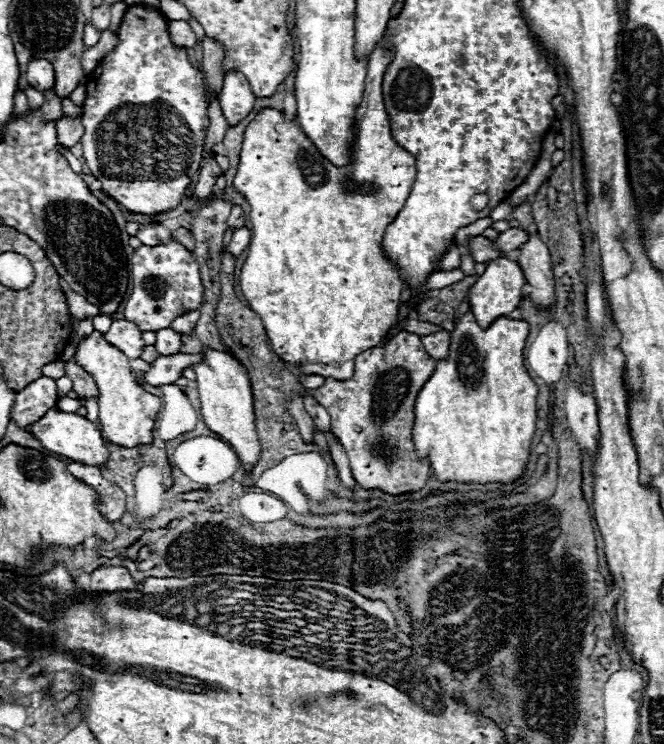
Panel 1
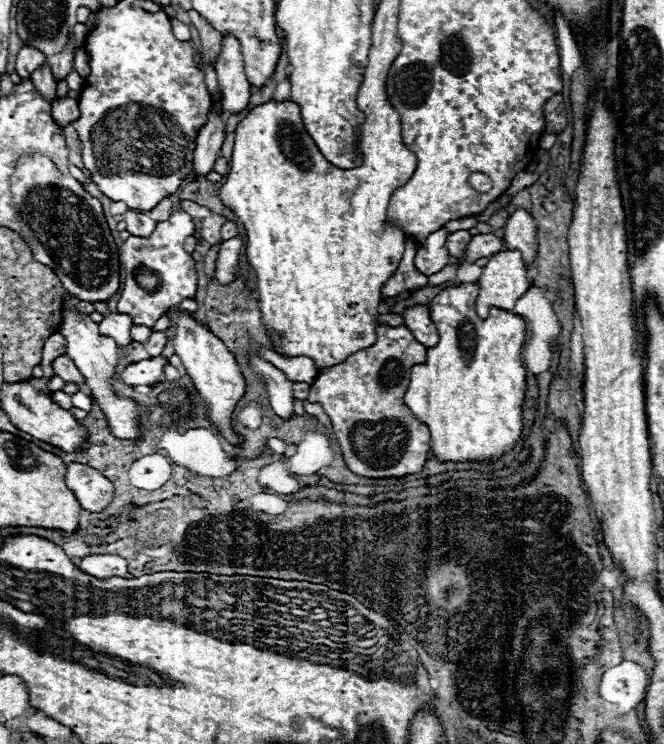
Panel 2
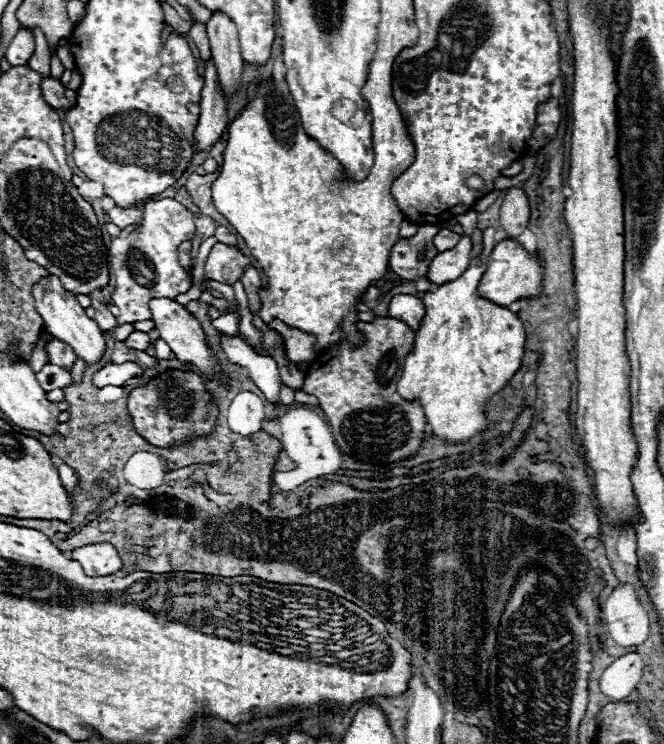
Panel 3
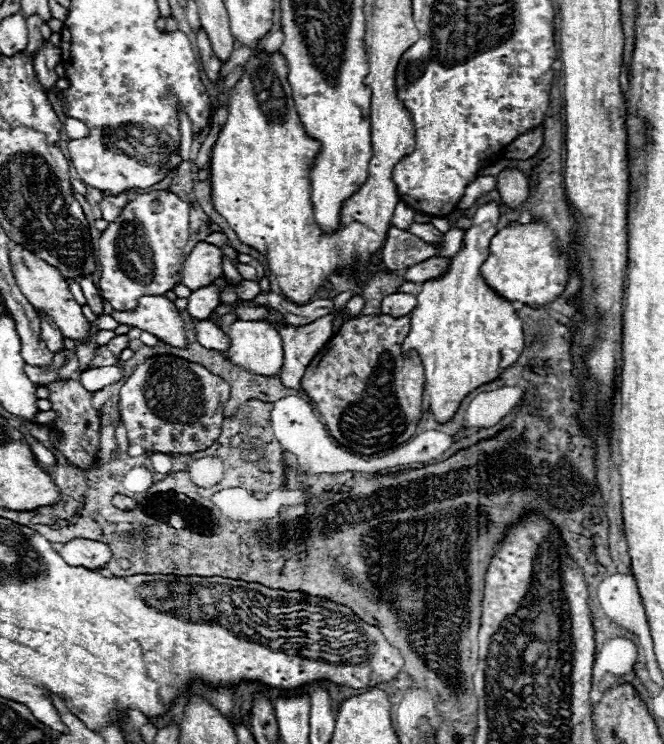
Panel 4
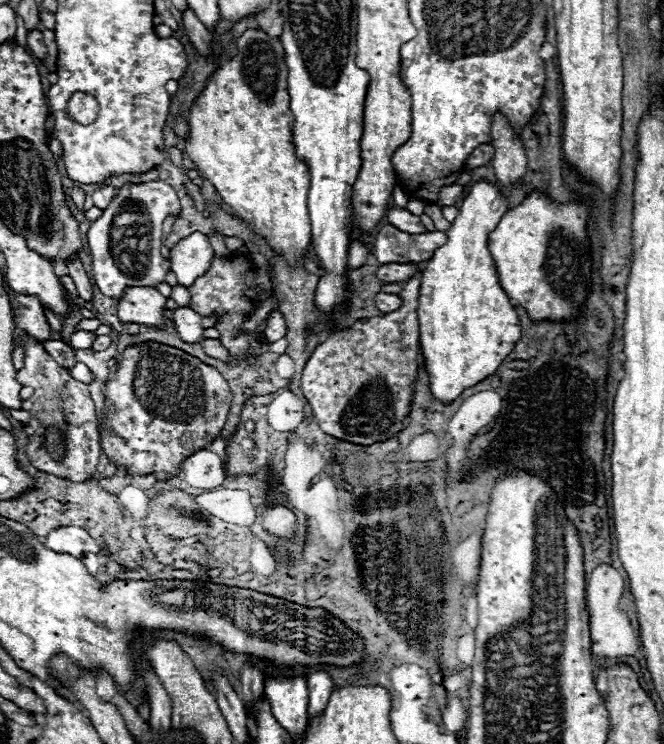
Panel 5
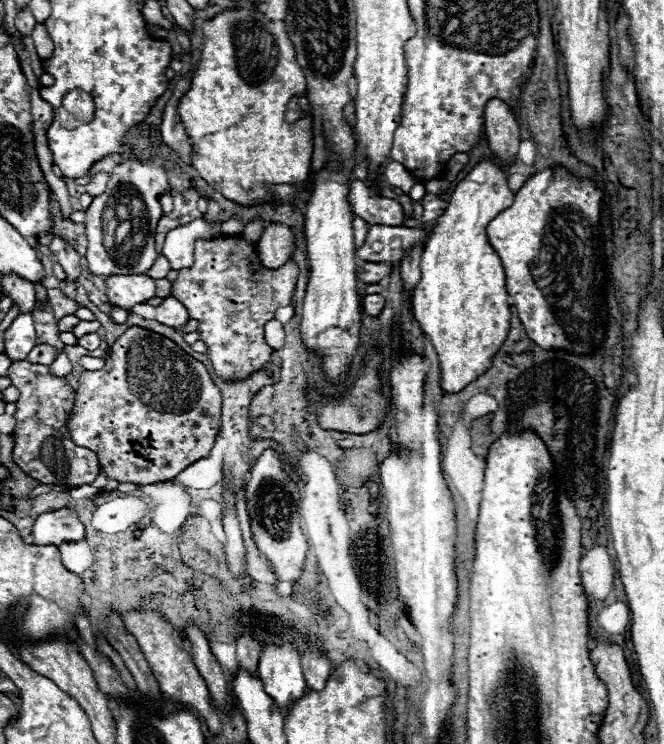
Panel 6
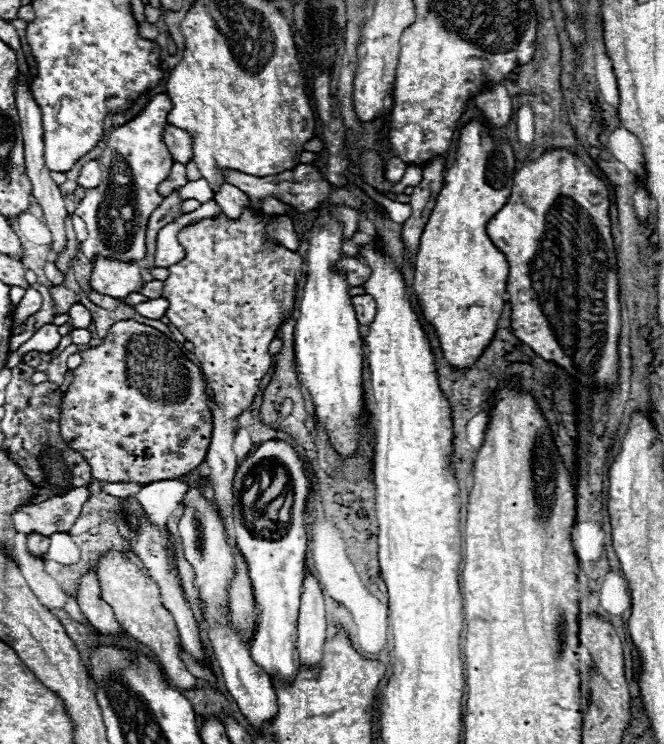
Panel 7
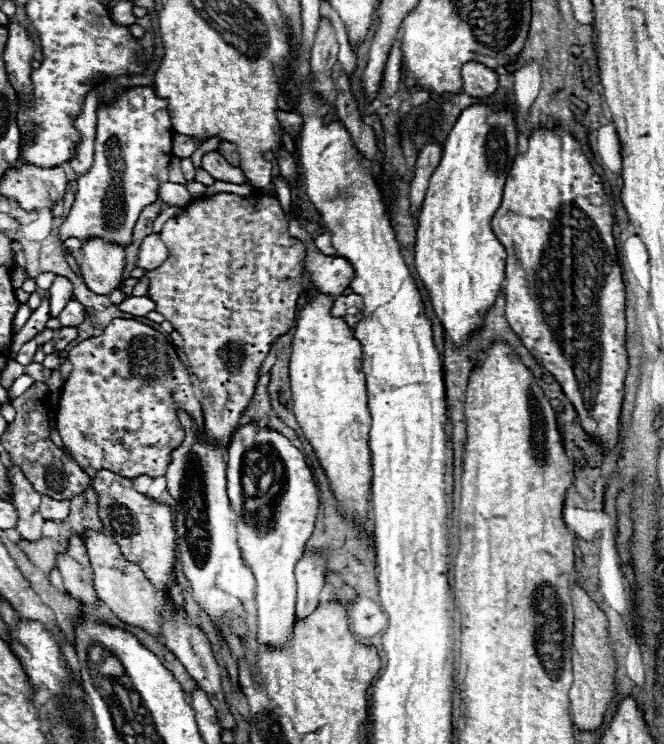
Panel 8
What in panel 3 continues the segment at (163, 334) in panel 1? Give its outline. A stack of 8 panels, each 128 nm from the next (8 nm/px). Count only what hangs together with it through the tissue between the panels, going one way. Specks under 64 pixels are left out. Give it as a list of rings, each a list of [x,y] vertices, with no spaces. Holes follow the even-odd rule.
[[[134,332],[128,336],[128,346],[130,348],[136,348],[136,350],[142,350],[146,352],[150,346],[152,346],[152,338],[146,334],[146,332]]]

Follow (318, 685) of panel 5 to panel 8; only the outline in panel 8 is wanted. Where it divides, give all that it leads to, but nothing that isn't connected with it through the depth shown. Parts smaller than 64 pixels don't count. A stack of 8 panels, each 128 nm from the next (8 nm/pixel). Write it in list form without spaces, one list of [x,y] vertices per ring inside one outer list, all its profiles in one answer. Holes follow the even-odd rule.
[[[306,550],[300,562],[296,564],[296,584],[298,584],[296,614],[298,618],[306,618],[316,610],[320,602],[324,578],[326,578],[326,554],[312,554]]]

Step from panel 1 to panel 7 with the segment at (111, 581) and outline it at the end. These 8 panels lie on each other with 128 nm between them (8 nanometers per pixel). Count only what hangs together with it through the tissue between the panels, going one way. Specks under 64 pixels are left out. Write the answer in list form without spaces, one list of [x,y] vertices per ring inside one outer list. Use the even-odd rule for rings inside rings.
[[[134,482],[106,483],[102,487],[102,491],[116,498],[126,498],[126,496],[136,494],[140,488],[142,488],[142,486],[140,486],[140,484],[134,484]],[[86,486],[70,490],[66,496],[48,498],[34,506],[24,506],[14,514],[14,526],[22,534],[38,532],[52,536],[56,532],[70,532],[80,516],[82,504],[88,500],[90,490]]]

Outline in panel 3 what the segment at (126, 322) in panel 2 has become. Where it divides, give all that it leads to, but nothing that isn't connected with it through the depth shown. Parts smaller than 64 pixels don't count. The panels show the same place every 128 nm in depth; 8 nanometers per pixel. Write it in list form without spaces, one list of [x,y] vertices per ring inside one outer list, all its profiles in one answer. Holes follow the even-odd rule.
[[[92,298],[92,308],[96,310],[94,320],[96,320],[96,324],[100,326],[100,330],[104,330],[104,332],[114,332],[114,330],[118,328],[118,320],[116,320],[116,316],[106,308],[106,304],[102,304],[100,300]]]

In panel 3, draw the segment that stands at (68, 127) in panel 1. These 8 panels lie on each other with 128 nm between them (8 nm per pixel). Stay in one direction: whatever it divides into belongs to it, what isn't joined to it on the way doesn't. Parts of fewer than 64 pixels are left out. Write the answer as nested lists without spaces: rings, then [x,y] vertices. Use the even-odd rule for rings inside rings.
[[[44,78],[42,80],[44,100],[48,102],[48,106],[52,106],[58,112],[66,112],[66,110],[72,108],[70,102],[68,102],[68,98],[64,96],[64,92],[66,92],[66,88],[62,86],[62,82],[58,82],[54,78]]]

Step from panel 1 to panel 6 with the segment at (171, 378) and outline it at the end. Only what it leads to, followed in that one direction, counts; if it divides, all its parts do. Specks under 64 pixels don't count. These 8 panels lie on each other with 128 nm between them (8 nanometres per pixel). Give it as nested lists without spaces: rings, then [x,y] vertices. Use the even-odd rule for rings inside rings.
[[[60,352],[58,358],[56,358],[56,362],[50,364],[50,370],[52,370],[52,374],[56,374],[56,376],[68,376],[68,374],[72,372],[72,362],[68,360],[68,356],[66,356],[64,352]]]

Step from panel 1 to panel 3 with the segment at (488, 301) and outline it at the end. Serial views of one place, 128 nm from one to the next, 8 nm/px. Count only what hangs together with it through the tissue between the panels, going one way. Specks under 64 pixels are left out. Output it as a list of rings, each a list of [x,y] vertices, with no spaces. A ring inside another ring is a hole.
[[[506,238],[500,244],[496,244],[496,248],[490,254],[488,268],[478,286],[478,296],[488,298],[498,306],[510,306],[512,302],[526,296],[534,298],[542,290],[542,274],[544,274],[544,268],[540,266],[540,260],[532,258],[516,240]]]

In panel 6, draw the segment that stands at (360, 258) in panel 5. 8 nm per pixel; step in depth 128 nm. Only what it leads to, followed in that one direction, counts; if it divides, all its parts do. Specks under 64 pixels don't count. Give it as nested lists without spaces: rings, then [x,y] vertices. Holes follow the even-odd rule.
[[[354,216],[354,244],[362,246],[366,234],[368,234],[368,224],[360,216]]]

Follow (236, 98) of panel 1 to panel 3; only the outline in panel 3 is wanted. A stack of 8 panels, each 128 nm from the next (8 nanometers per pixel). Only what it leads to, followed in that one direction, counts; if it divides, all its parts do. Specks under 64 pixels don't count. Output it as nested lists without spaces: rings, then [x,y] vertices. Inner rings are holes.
[[[214,12],[210,22],[206,24],[206,32],[208,32],[212,60],[214,60],[224,96],[230,98],[240,88],[242,66],[244,66],[244,60],[240,56],[236,26],[226,14]]]

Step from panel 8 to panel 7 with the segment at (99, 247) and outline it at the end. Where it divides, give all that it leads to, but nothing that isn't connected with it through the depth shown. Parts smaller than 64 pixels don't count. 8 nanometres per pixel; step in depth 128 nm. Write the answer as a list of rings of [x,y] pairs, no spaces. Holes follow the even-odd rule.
[[[98,256],[94,260],[92,272],[92,288],[104,296],[112,296],[124,300],[132,292],[140,292],[144,288],[144,280],[140,276],[140,268],[136,262],[118,262],[106,260]]]

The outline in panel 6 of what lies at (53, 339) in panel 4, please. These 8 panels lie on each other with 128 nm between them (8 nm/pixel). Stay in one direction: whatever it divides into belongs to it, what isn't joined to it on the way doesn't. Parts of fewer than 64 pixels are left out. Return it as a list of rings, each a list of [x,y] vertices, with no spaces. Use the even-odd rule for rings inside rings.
[[[10,274],[10,276],[4,276],[2,288],[4,288],[4,294],[8,294],[12,298],[12,302],[20,308],[20,314],[34,312],[36,292],[34,292],[32,282],[26,282],[26,280],[18,278],[16,274]]]

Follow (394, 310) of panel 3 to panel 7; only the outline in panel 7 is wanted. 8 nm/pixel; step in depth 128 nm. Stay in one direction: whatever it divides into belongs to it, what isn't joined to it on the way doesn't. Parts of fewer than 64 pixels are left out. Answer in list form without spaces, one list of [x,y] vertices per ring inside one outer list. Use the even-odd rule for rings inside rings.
[[[370,294],[354,296],[352,306],[356,310],[356,318],[360,324],[370,324],[376,318],[376,300]]]

